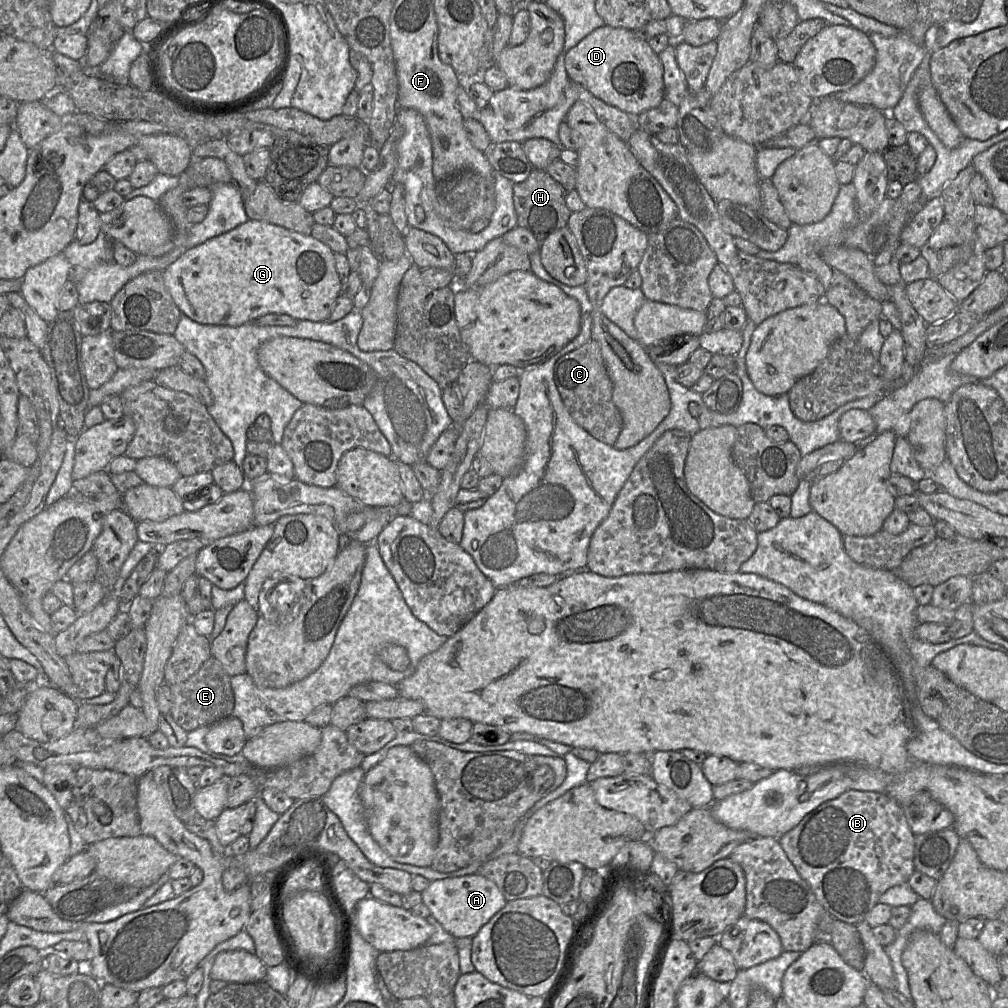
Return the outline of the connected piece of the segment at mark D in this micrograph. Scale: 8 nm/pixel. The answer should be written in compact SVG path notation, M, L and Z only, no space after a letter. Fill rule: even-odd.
M608 25L596 28L566 53L564 63L572 82L630 115L654 108L664 99L659 55L650 48L648 41L636 37L631 30Z

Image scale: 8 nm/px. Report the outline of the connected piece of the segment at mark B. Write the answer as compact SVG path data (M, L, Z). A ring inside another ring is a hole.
M848 790L838 797L822 803L816 809L808 813L790 831L778 838L779 844L790 862L794 865L799 876L809 885L816 900L834 920L848 924L857 925L864 920L864 917L878 903L879 897L889 888L904 884L914 872L914 848L915 836L909 828L904 808L887 793L874 791Z

